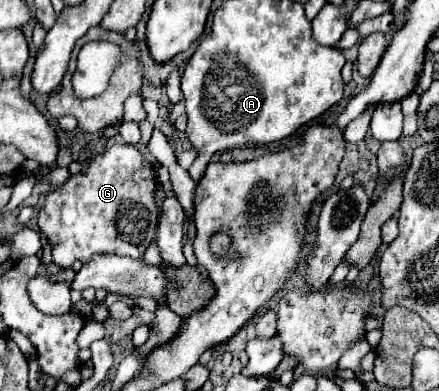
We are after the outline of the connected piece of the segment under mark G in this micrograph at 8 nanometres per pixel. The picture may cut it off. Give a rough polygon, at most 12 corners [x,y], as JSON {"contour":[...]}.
{"contour":[[118,142],[46,196],[54,264],[142,258],[154,162]]}

